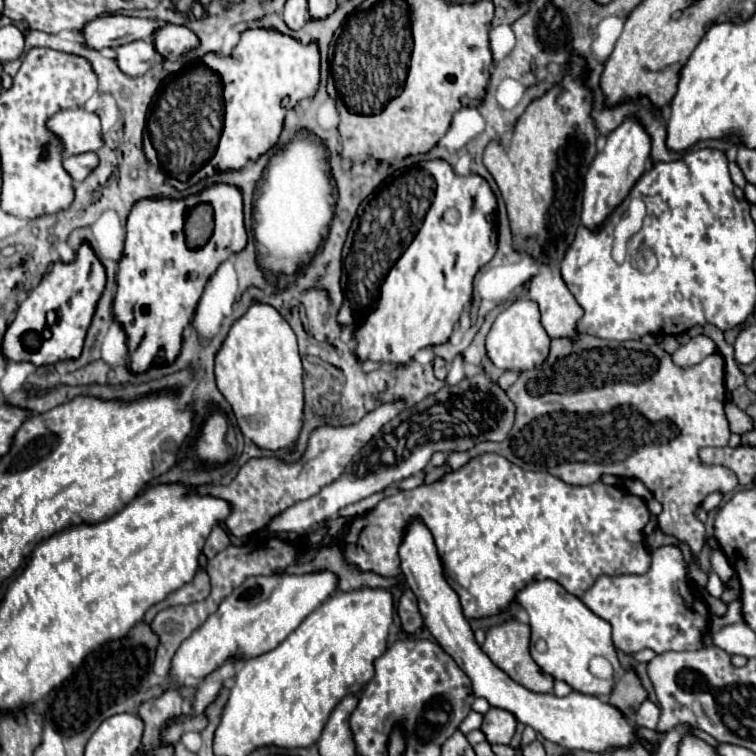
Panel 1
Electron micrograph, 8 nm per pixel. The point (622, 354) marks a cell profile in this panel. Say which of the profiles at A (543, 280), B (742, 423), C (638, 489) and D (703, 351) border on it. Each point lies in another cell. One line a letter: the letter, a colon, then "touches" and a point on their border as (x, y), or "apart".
A: touches (567, 338)
B: touches (726, 418)
C: touches (646, 487)
D: touches (693, 365)

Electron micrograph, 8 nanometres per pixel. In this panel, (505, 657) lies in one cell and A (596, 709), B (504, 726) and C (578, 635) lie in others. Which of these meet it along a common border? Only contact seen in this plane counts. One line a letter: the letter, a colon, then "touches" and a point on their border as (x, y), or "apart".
A: touches (510, 675)
B: apart
C: touches (532, 656)

